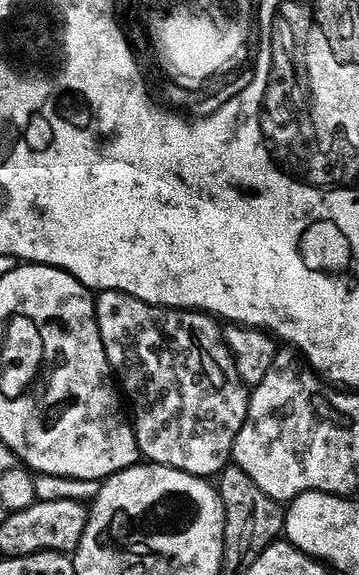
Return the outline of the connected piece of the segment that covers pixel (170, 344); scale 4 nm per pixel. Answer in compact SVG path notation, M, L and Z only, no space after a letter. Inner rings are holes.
M121 291L99 292L95 296L95 301L98 333L102 337L102 345L106 349L108 363L112 366L115 378L118 380L119 386L122 388L123 394L130 404L130 418L133 427L136 428L136 443L140 447L141 456L153 463L161 463L167 467L182 469L191 475L219 476L220 472L229 466L232 458L234 437L238 437L238 429L242 429L242 425L246 421L248 396L250 394L249 388L241 383L238 377L232 355L224 343L224 332L221 324L204 311L184 311L181 307L155 307L149 303L138 301L138 297L127 295Z

